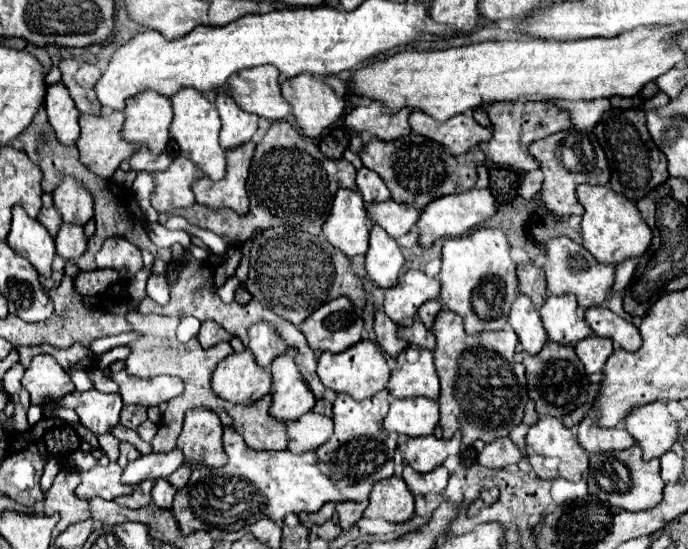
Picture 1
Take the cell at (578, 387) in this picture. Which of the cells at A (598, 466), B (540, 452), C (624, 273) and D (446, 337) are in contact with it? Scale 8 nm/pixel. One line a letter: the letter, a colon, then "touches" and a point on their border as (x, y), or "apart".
A: apart
B: touches (551, 416)
C: apart
D: touches (524, 372)

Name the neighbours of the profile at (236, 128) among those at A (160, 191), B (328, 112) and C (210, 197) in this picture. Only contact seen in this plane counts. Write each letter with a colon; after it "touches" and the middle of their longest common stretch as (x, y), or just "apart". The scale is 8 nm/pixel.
A: apart
B: apart
C: touches (239, 145)

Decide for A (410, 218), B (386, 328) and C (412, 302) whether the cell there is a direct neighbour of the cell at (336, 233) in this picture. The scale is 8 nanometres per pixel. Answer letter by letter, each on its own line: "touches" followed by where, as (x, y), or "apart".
A: touches (367, 215)
B: apart
C: apart

